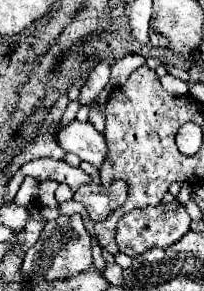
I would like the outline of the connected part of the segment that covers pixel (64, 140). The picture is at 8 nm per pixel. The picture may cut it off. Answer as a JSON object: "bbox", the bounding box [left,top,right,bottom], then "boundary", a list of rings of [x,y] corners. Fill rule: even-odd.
{"bbox":[57,119,107,167],"boundary":[[[77,119],[59,129],[57,143],[63,151],[75,153],[81,161],[87,161],[95,167],[101,167],[107,155],[103,133],[95,131],[91,123],[81,123]]]}

